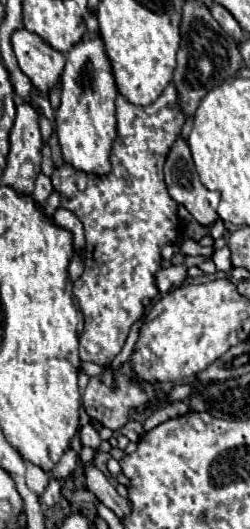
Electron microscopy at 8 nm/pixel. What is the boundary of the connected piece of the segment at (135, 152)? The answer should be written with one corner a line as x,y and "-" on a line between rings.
170,83
164,93
148,107
138,107
126,101
122,95
116,99
116,119
118,119
118,137
112,145
112,171
108,175
94,175
86,171
78,171
72,165
64,163
62,167
56,167
52,173
52,185
54,191
60,193
64,209
72,211
84,225
86,233
86,251
88,257
84,261
84,273
80,279
74,281
74,295
78,299
80,311
84,313
86,325
80,335
80,359
92,361
100,367
108,367
114,357
122,351
130,325
144,315
150,303
158,297
156,287
156,273
160,271
160,251
166,243
172,243
178,235
178,205
174,199
170,199
166,185
164,185
164,161
174,145
174,141
180,137
180,131
184,127
184,113
178,105
178,93
176,87

